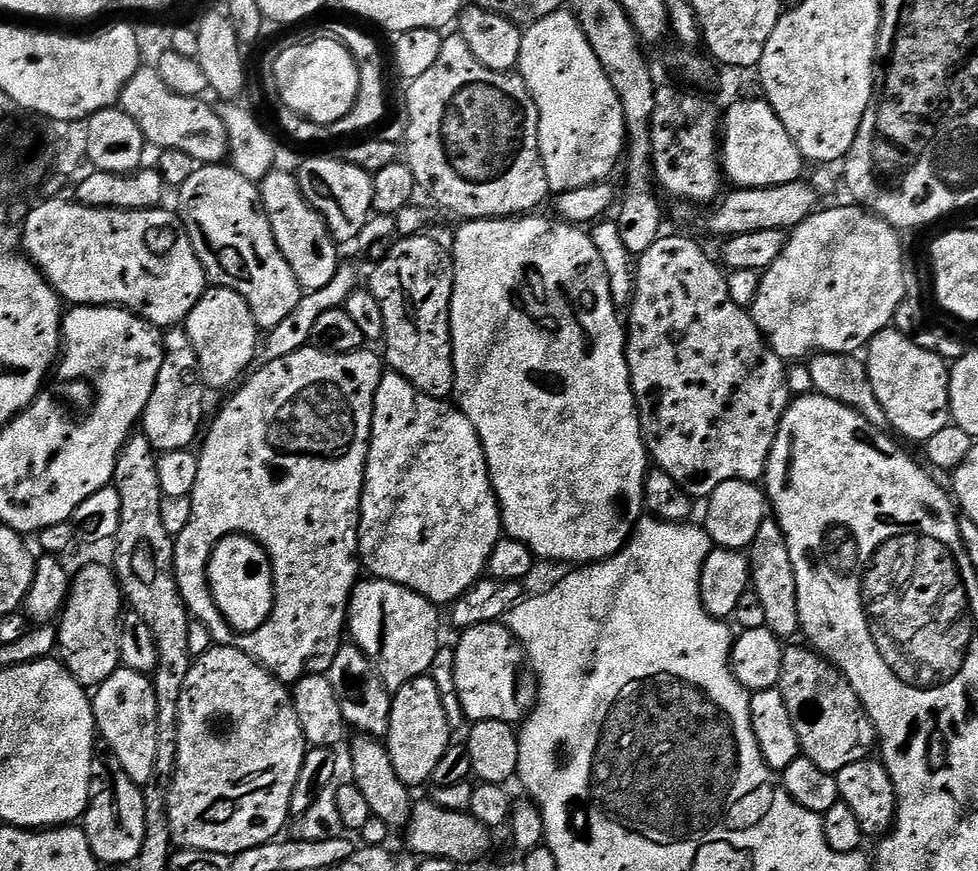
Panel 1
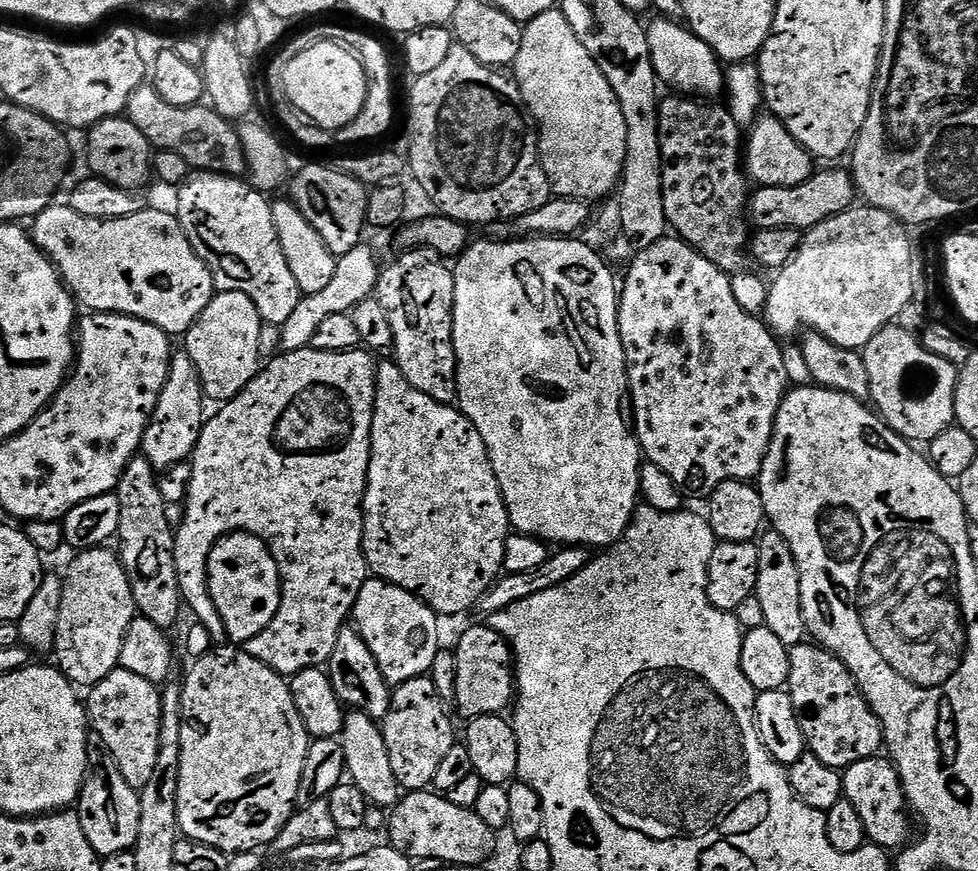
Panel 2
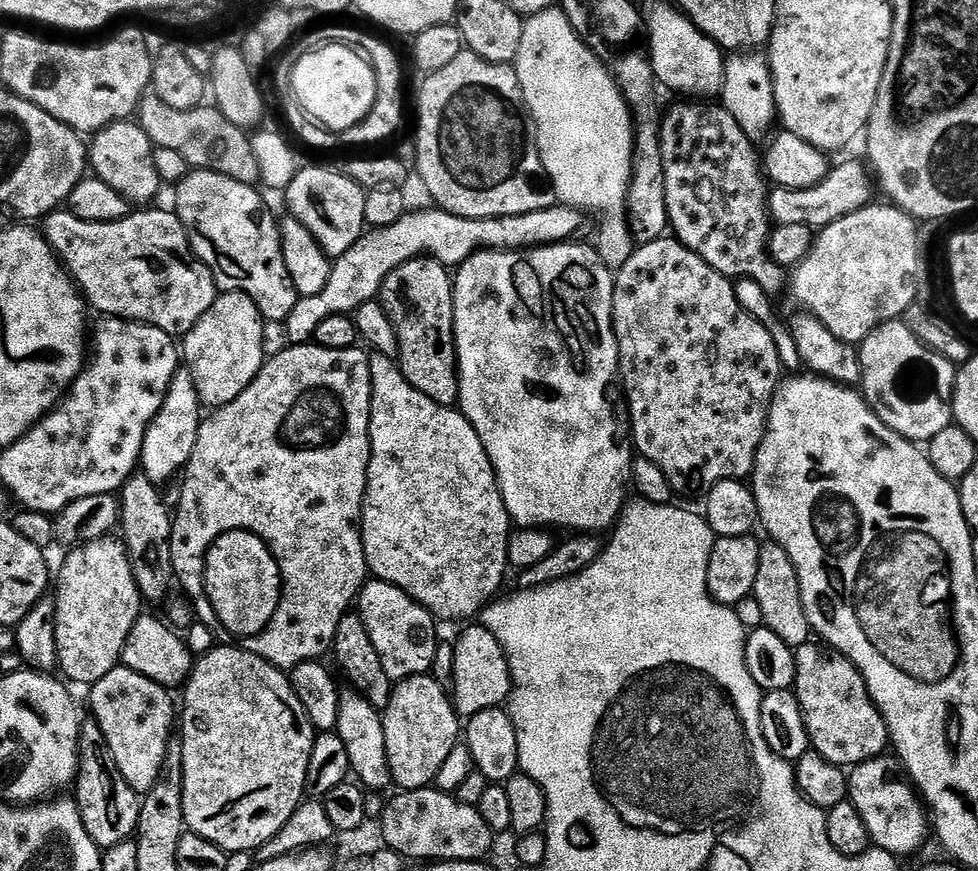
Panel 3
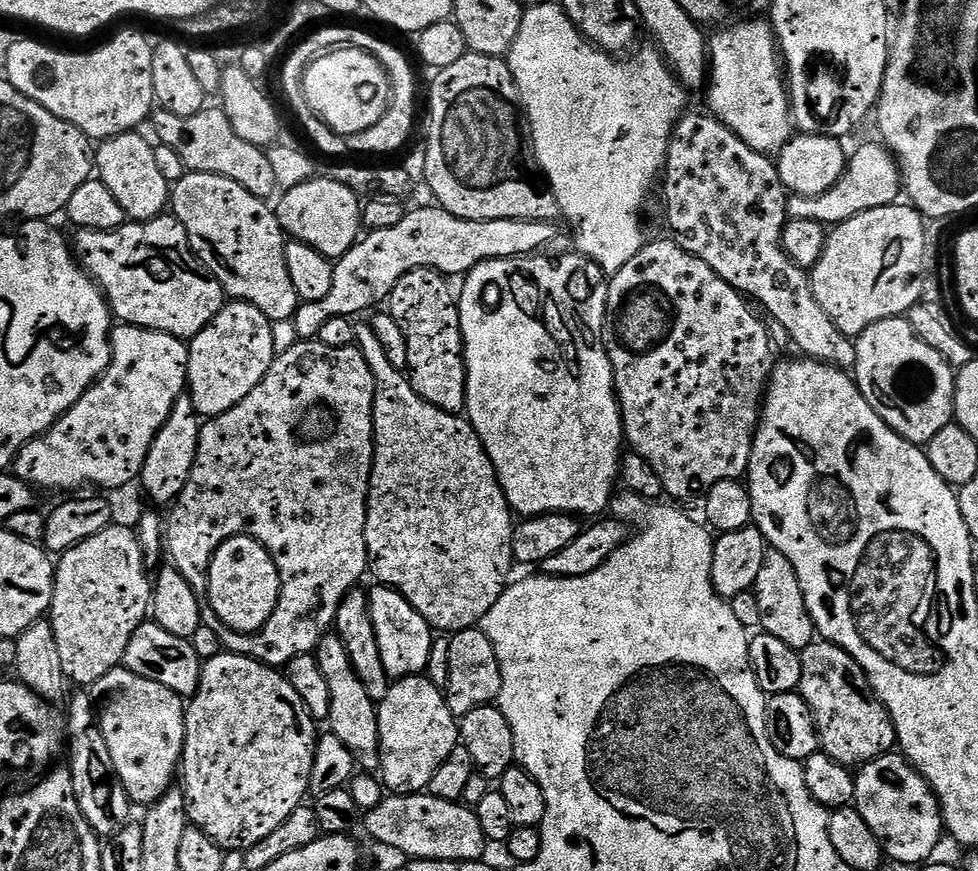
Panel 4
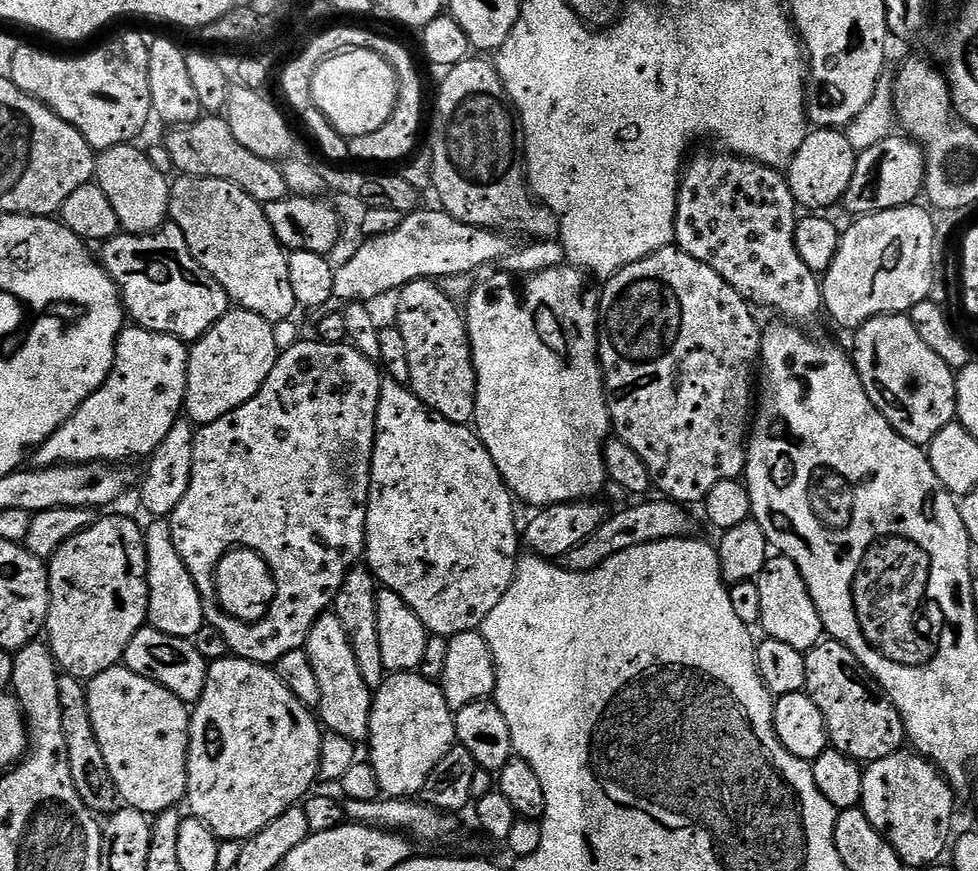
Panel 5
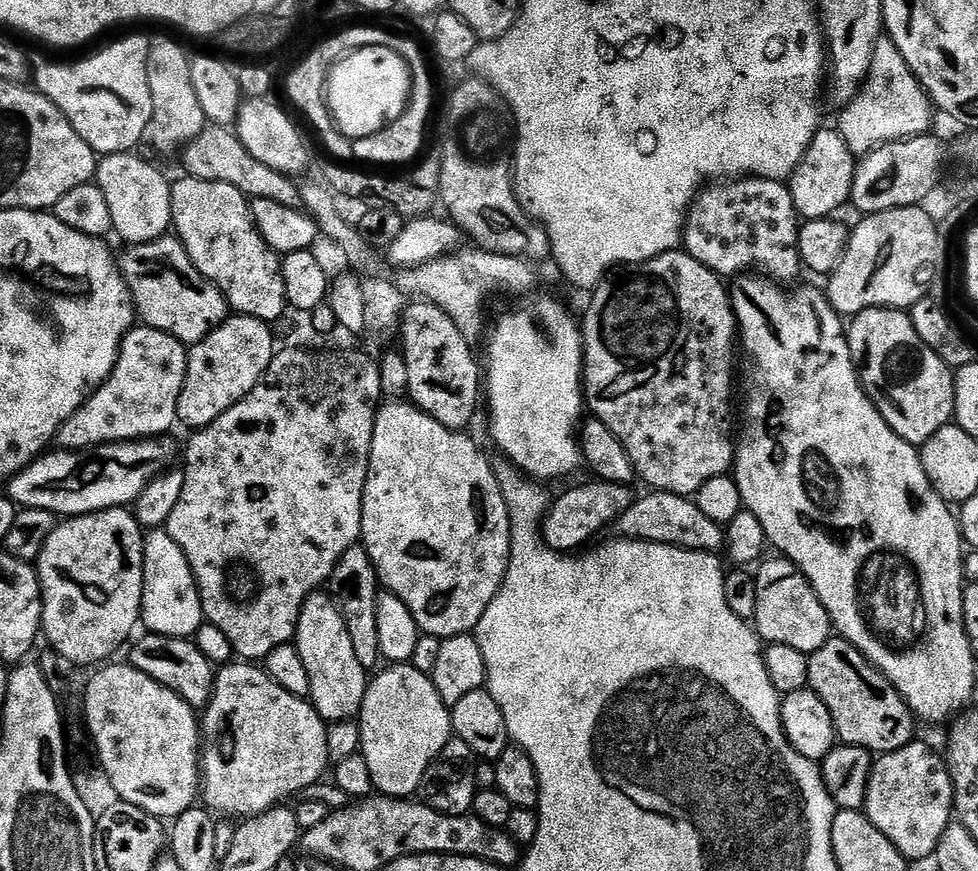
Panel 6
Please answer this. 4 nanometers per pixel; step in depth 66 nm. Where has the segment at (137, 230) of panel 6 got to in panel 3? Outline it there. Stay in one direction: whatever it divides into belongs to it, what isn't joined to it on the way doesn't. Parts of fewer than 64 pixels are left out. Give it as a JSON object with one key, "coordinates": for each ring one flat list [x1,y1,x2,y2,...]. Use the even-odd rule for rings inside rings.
{"coordinates":[[131,119,120,120,116,124,106,126,100,132,95,133,90,140,90,168,95,179,106,182,110,190,118,190,118,194,122,194,122,198,126,198,132,206,151,205,148,203,160,192,160,168,156,165,155,154,157,155,152,139,148,137,146,130,142,130,139,123]]}

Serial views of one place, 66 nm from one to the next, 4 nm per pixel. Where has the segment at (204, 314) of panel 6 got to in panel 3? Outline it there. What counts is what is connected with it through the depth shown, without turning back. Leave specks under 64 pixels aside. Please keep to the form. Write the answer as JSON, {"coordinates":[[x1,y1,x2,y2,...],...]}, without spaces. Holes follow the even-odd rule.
{"coordinates":[[57,210,43,221,42,231,47,239,48,245,51,246,52,251,60,258,61,264,70,273,73,280,76,282,76,287,80,289,81,293,86,297,87,303,93,309,104,312,105,317,119,318,121,320,137,320,140,324,149,324,158,330,162,330,166,334,170,334,174,338,183,338,188,335,190,330,194,330,196,323,202,318,202,314,206,314,206,310,210,310,210,306,214,306,218,295,216,287,216,280,200,259,192,253,192,247,188,241,188,231,182,226,182,222,176,217,175,211,168,210,168,212,148,212,152,210,136,210,133,211,126,218,122,218,118,222,86,222,76,217,73,212,67,210]]}

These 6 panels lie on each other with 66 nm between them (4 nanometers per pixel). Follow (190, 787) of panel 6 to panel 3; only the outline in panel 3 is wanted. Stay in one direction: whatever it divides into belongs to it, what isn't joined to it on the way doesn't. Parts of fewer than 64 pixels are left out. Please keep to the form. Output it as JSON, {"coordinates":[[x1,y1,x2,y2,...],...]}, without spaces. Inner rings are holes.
{"coordinates":[[118,666,114,670,110,670,110,674,106,674,106,678,102,678,98,683,91,685,90,692,92,692,92,712,91,715,98,722,98,726,102,726,102,734,106,734,106,742,110,746,110,754,114,754,114,762,118,762,118,770,122,770,122,778,126,778,126,782,138,794,147,794,153,786,160,781,160,774,164,771,164,759,168,757,168,750,170,741,174,736,174,720,172,724,172,700,169,689,162,687,158,682,154,682,150,678,146,678,142,674,138,674,134,670]]}

